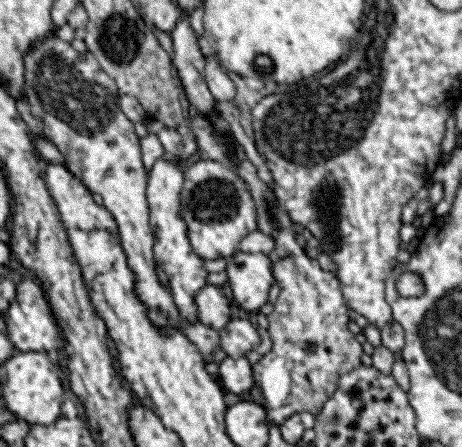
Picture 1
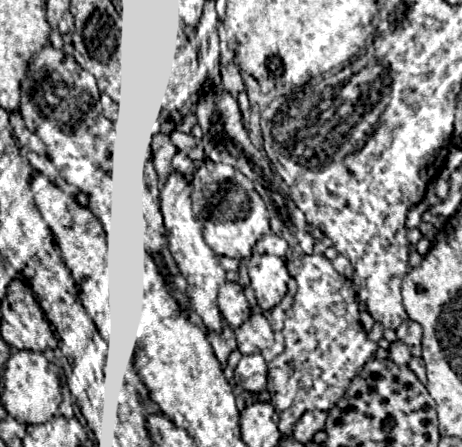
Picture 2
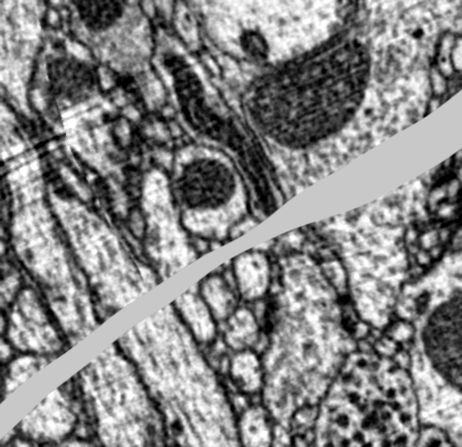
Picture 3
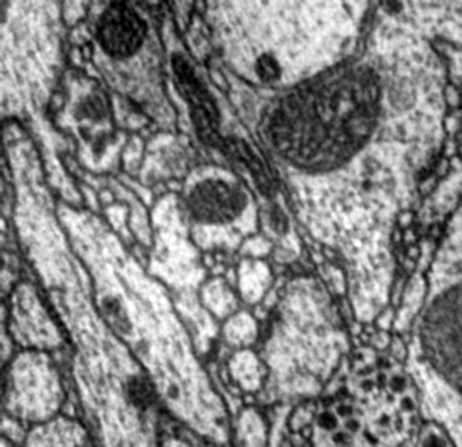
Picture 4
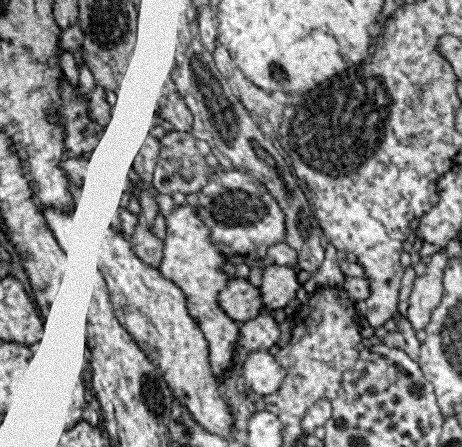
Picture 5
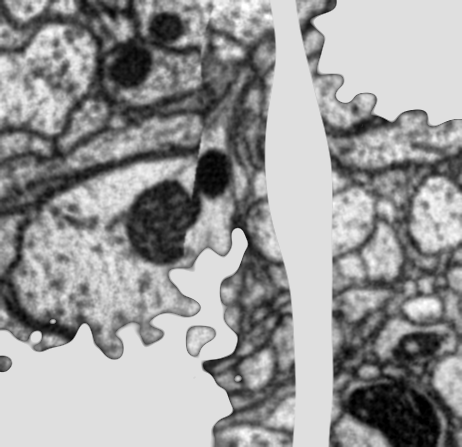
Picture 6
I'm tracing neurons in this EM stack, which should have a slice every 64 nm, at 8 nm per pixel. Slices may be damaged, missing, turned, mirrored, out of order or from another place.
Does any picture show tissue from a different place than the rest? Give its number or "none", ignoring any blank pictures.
6

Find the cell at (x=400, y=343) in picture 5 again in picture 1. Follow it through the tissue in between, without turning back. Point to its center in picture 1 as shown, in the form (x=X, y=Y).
(x=383, y=359)

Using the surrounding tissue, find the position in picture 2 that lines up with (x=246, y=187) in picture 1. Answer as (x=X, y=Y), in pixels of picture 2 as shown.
(x=254, y=187)

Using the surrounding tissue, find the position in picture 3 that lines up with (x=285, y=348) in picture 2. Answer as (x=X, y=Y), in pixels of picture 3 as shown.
(x=273, y=345)

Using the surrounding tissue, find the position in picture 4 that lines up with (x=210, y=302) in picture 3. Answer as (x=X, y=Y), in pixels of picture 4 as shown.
(x=209, y=305)

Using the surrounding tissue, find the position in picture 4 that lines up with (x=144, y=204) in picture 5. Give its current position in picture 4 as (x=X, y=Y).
(x=129, y=199)

